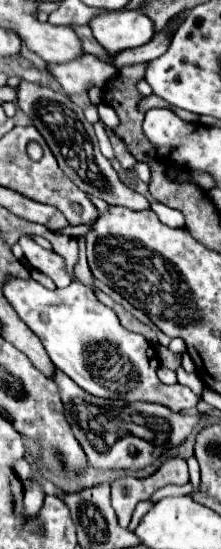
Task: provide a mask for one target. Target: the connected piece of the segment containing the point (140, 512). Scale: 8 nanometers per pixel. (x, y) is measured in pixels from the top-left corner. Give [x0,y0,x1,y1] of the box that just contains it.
[129,500,153,530]

